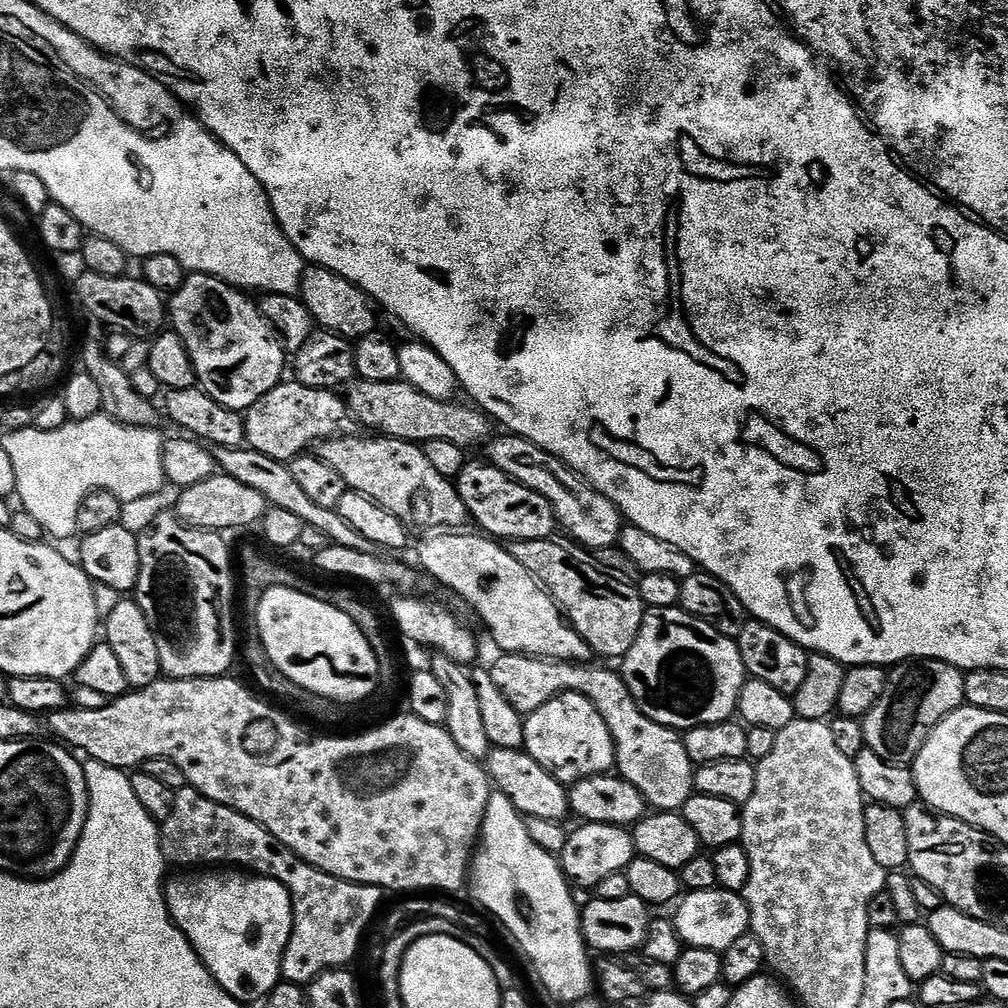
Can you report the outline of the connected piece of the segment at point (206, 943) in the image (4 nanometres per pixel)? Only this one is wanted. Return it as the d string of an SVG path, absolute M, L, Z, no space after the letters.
M192 870L187 874L180 875L184 876L176 876L173 880L171 877L164 886L164 900L168 903L168 913L172 915L176 927L188 939L195 952L200 955L200 961L206 966L206 970L214 977L222 990L226 990L234 999L241 1002L247 1002L247 1000L263 1001L264 997L270 994L270 990L274 990L274 986L281 983L280 967L288 939L292 933L292 899L286 886L282 886L282 882L272 880L268 876L249 874L244 870Z

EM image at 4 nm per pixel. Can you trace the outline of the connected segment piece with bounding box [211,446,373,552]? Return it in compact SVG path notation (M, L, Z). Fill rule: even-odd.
M247 446L243 448L212 448L211 451L212 457L216 460L216 467L223 475L238 478L238 482L250 486L253 490L258 490L258 494L262 494L262 498L266 498L271 507L293 513L311 531L313 528L314 531L321 532L326 538L325 541L338 546L346 546L350 550L358 550L359 552L373 551L372 544L366 542L366 538L362 538L362 534L356 533L342 518L342 514L336 512L335 508L317 506L300 489L294 474L290 474L288 464L285 461L266 458L266 454L258 454L258 450Z

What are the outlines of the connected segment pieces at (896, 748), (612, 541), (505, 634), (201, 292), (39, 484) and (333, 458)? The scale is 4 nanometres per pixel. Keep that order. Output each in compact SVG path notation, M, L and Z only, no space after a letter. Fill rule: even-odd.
M913 660L888 672L882 698L863 717L864 743L878 758L891 764L911 765L935 728L950 713L965 707L965 673L941 660Z
M511 434L493 435L486 445L486 451L487 463L493 464L502 470L502 474L514 478L522 486L534 490L534 494L542 494L542 498L550 502L557 525L565 528L577 540L577 545L585 544L588 550L595 550L613 547L619 541L622 517L614 502L596 491L584 477L577 476L564 461L534 446L534 442Z
M432 534L420 548L419 567L429 572L438 583L452 592L457 592L474 611L480 615L486 631L492 635L501 653L517 652L523 656L539 656L541 660L571 660L583 664L593 659L591 646L566 623L560 607L532 576L530 570L508 553L507 547L484 534Z
M188 274L185 275L182 287L171 293L166 304L171 327L182 338L194 362L199 387L203 388L206 394L210 394L214 402L241 414L247 412L250 406L254 406L254 402L258 402L262 394L270 394L270 390L274 390L282 383L285 379L284 359L286 359L280 339L264 319L257 301L247 300L244 296L247 295L241 289L232 287L216 276Z
M101 414L85 420L72 420L58 430L43 432L35 426L23 428L3 437L2 442L6 446L6 454L10 454L10 462L14 462L14 474L18 474L16 496L24 503L21 504L23 511L34 514L34 519L44 527L45 533L56 541L68 540L77 535L78 506L82 506L82 498L94 490L106 490L119 500L131 502L143 496L152 496L160 487L165 487L162 466L165 437L158 433L156 428L126 426Z
M379 434L360 435L325 440L318 448L322 462L342 474L345 489L366 494L366 498L390 510L409 530L460 530L464 523L469 523L468 511L455 483L434 470L421 445Z

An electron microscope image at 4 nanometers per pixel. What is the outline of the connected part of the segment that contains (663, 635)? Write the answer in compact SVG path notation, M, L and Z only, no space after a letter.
M650 608L634 638L634 646L622 657L618 671L642 714L667 728L687 730L698 726L714 726L737 715L738 694L746 679L739 643L731 636L723 636L712 624L699 620L683 608Z

